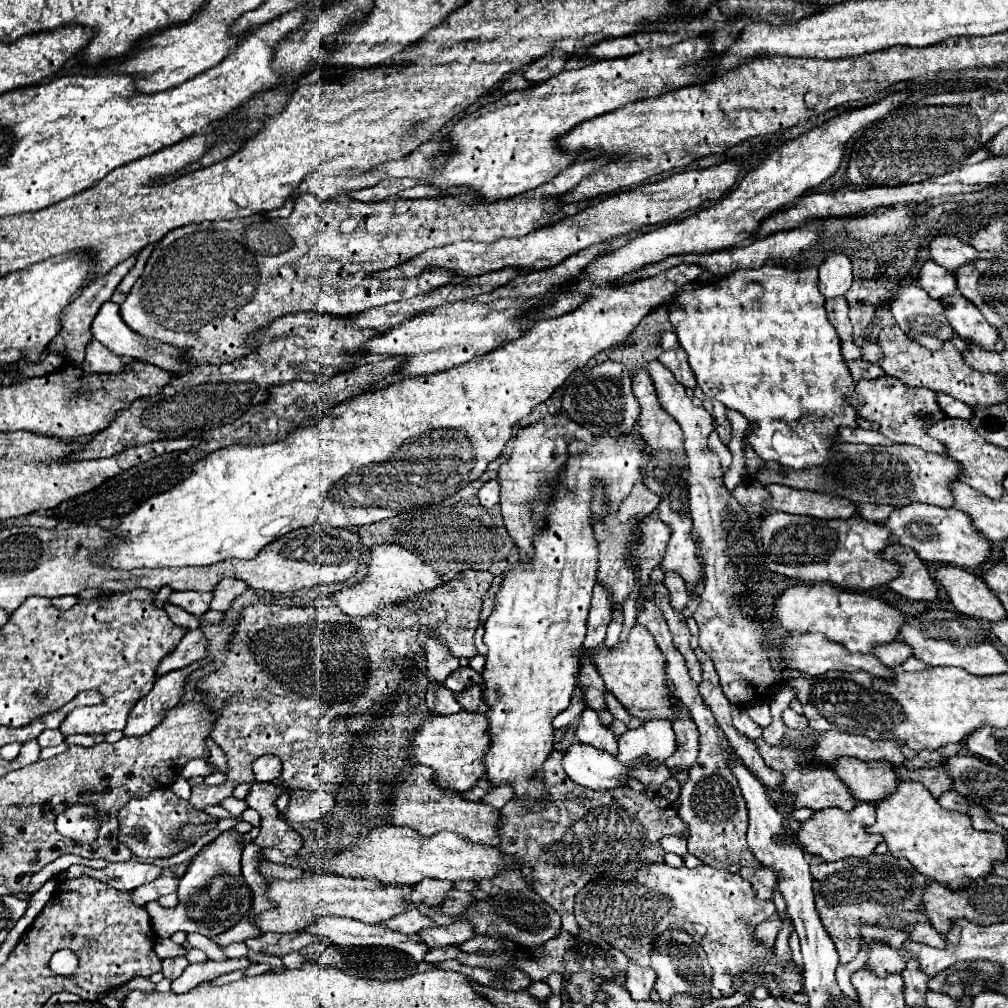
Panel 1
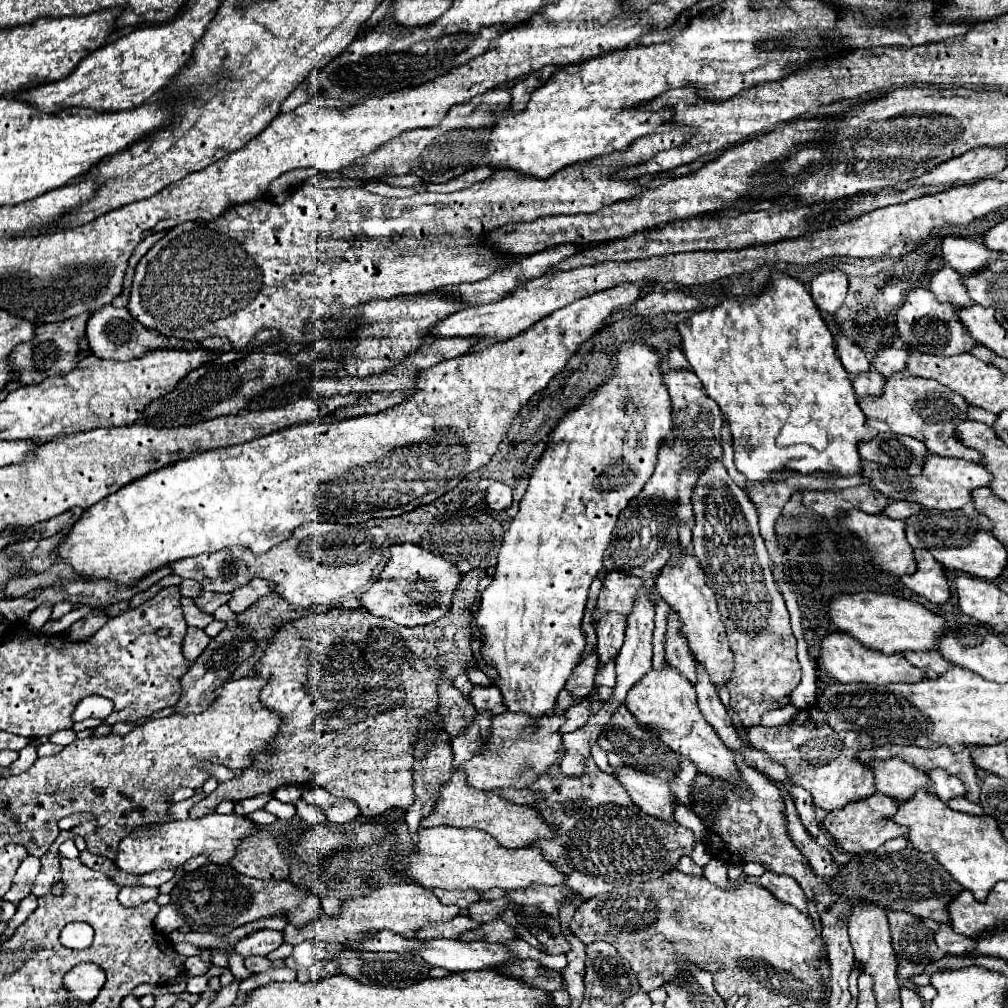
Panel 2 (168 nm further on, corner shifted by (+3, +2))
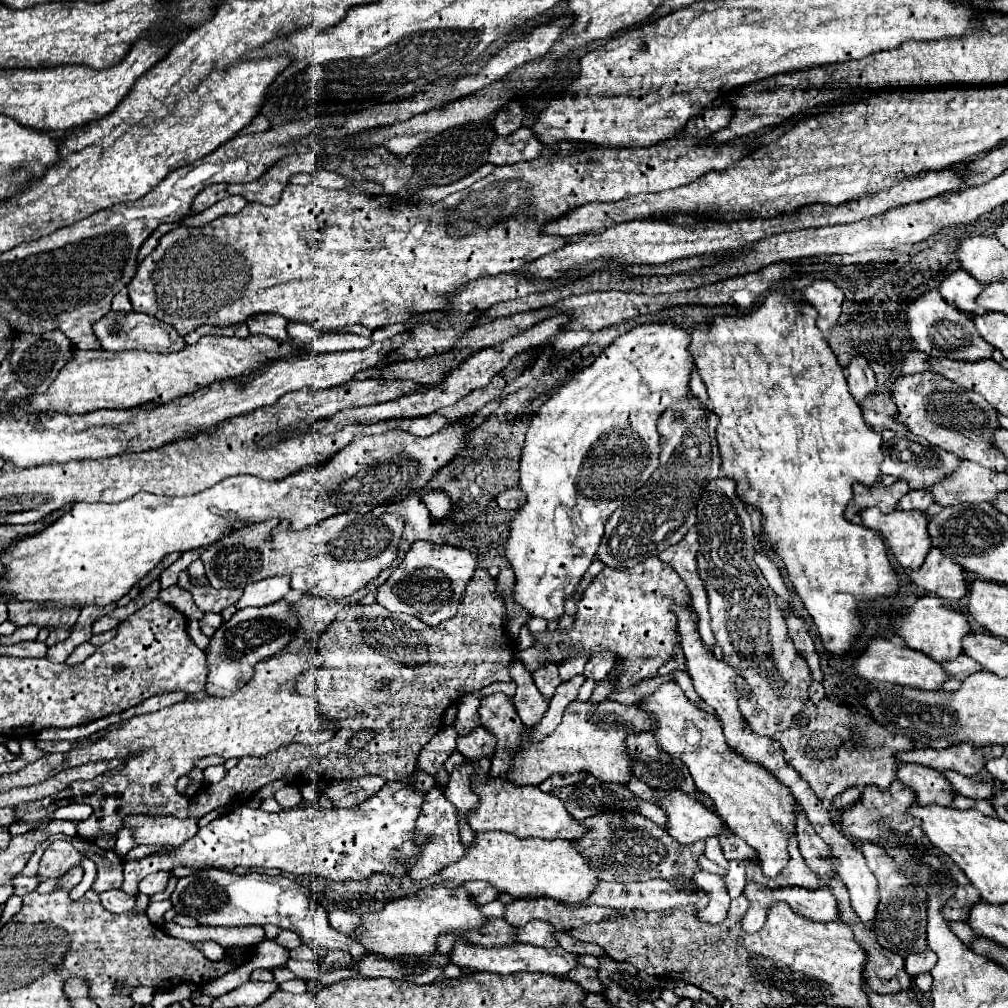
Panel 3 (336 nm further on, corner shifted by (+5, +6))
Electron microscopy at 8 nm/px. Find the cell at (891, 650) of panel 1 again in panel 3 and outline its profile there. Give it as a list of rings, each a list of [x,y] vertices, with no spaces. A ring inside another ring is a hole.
[[[959,655],[959,657],[953,659],[953,661],[941,663],[941,667],[949,673],[951,679],[959,679],[959,681],[963,681],[963,679],[969,677],[971,673],[977,673],[977,671],[983,669],[979,663],[975,663],[975,661],[969,659],[967,655]]]

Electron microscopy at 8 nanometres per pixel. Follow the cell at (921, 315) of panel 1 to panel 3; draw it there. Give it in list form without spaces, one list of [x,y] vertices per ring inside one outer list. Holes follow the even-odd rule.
[[[929,289],[923,295],[919,295],[915,301],[907,307],[907,327],[909,333],[917,345],[919,351],[931,355],[931,357],[947,357],[957,361],[977,361],[991,357],[993,347],[975,331],[973,319],[959,311],[957,307],[951,307],[937,289]]]

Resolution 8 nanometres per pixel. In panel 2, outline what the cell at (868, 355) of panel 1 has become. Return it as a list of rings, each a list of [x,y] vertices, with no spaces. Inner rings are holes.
[[[885,347],[883,351],[879,351],[871,365],[875,371],[879,371],[883,377],[889,377],[889,375],[895,375],[899,371],[905,369],[905,363],[907,363],[907,357],[909,357],[909,351],[907,349],[897,349],[897,347]]]

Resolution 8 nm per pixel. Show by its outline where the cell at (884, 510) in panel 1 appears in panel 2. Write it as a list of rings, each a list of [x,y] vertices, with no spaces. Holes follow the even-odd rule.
[[[893,501],[893,503],[889,503],[889,507],[883,513],[891,519],[909,519],[911,515],[915,515],[919,511],[921,511],[921,507],[917,503],[909,503],[909,501],[897,503],[897,501]]]

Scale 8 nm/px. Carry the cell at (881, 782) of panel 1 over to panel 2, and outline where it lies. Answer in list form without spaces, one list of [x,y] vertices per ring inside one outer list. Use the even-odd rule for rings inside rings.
[[[897,757],[887,761],[871,761],[869,765],[875,773],[877,791],[895,797],[901,803],[913,799],[919,789],[931,791],[929,775]]]

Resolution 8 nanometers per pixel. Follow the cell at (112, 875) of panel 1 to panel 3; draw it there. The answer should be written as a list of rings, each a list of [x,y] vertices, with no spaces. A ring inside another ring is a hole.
[[[157,871],[157,873],[151,873],[147,875],[145,879],[139,881],[139,891],[145,893],[145,895],[155,895],[159,891],[163,891],[167,887],[167,881],[169,881],[171,873],[169,871]]]

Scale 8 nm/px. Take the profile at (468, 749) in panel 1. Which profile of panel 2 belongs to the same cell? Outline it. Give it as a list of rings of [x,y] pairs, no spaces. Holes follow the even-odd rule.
[[[505,711],[497,717],[491,717],[491,737],[485,745],[485,755],[477,755],[459,767],[467,773],[469,787],[475,789],[499,789],[499,787],[513,787],[513,789],[527,789],[531,787],[549,767],[559,765],[567,747],[561,737],[561,725],[565,723],[565,713],[559,715],[545,715],[537,723],[531,723],[527,713],[511,713]]]

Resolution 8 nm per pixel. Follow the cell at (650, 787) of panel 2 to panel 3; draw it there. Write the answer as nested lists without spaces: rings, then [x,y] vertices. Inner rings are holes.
[[[655,789],[655,797],[657,797],[657,805],[667,815],[667,823],[665,823],[667,833],[683,845],[707,837],[717,837],[725,829],[719,815],[705,809],[697,799],[685,795],[679,789],[673,791]]]

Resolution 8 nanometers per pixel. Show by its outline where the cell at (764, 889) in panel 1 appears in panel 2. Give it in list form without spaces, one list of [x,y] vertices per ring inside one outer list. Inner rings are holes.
[[[763,873],[761,877],[749,877],[749,881],[759,883],[761,887],[765,887],[767,891],[773,891],[773,895],[777,899],[781,899],[783,903],[793,905],[799,911],[805,911],[805,915],[809,915],[807,911],[807,903],[805,903],[805,893],[803,889],[797,885],[795,879],[785,879],[785,875],[773,875],[773,873]]]

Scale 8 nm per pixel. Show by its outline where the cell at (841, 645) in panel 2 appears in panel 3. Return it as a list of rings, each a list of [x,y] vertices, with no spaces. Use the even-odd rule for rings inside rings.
[[[871,639],[865,653],[861,653],[855,659],[855,673],[861,679],[867,681],[885,681],[885,683],[897,683],[897,685],[911,685],[921,689],[941,689],[943,681],[949,679],[949,675],[939,667],[937,661],[929,659],[927,655],[913,651],[905,645],[897,645],[887,639]]]

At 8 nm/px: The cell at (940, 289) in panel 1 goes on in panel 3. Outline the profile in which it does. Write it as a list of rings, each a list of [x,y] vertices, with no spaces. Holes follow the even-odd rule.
[[[963,269],[949,273],[939,285],[939,293],[943,295],[943,299],[947,303],[959,307],[959,311],[963,311],[963,313],[979,313],[979,315],[987,313],[987,309],[983,309],[975,303],[981,289],[983,289],[983,285],[979,281],[975,281]]]

